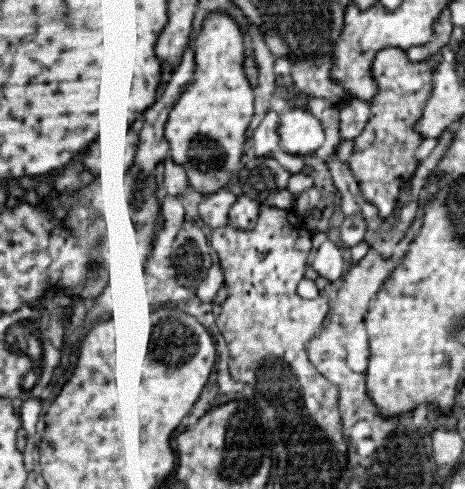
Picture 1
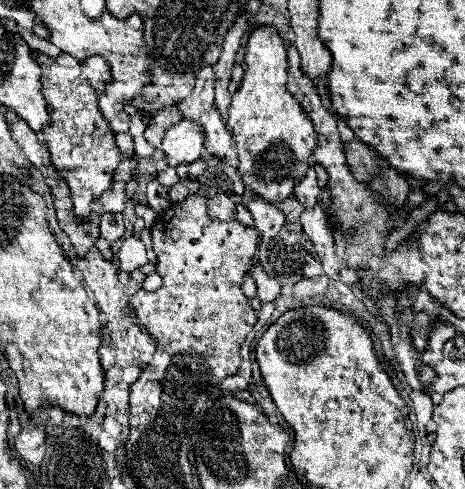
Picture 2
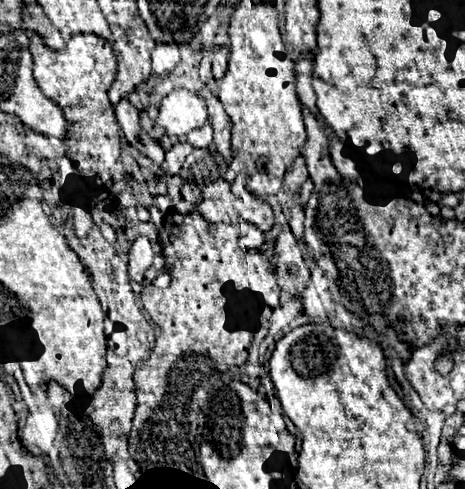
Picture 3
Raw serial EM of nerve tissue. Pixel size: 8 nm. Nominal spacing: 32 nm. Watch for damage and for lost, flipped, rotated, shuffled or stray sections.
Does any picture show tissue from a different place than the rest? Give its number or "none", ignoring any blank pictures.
none

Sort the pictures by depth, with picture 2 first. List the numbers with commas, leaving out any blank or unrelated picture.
2, 1, 3

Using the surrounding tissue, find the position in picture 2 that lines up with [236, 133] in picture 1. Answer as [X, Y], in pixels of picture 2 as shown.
[245, 140]

